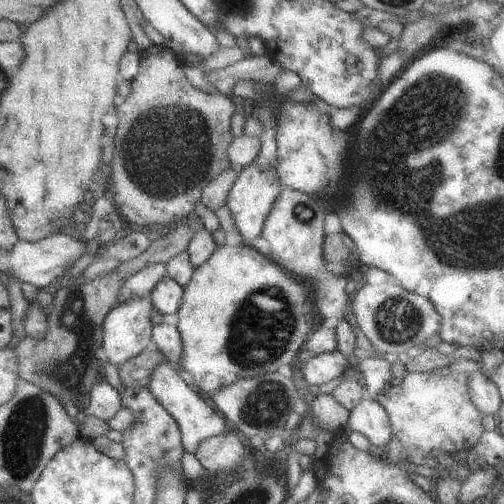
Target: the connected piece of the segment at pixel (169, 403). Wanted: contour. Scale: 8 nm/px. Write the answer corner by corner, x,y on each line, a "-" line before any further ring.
160,362
152,370
147,387
150,390
150,394
176,420
182,438
183,450
186,450
188,454
194,455
194,450
198,448
198,444
202,440
232,429
231,425
220,416
220,413
214,411
214,408
206,404
204,396
192,390
178,375
178,371
166,362

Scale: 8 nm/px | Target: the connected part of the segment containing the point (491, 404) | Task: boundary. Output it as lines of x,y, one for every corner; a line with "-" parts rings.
480,370
468,372
468,392
472,404
484,414
484,416
496,416
502,404
502,396
498,386
488,380

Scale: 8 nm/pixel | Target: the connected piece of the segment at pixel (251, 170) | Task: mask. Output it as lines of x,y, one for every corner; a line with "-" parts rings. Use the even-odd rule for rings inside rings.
257,106
253,109
262,122
262,128
264,132
260,134
259,138
262,140
261,149
258,156
252,160
246,167
243,167
241,173
236,178
236,182
232,184
232,188
228,193
225,206
230,210
232,214
232,220
234,220
234,228
236,232
243,238
243,244
252,242
255,238
261,235
264,223
276,198
282,194
284,186
278,182
276,178
276,172
274,172
274,166
278,162
277,154
277,142
276,142
276,128
278,128
278,122
276,122
276,116
280,112
276,112
276,108
269,108
268,106

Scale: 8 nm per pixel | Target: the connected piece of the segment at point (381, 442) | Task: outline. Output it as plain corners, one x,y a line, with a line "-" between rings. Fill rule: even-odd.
363,397
350,411
346,425
352,431
364,434
374,451
382,451
388,445
391,434
389,416
377,398
368,400

